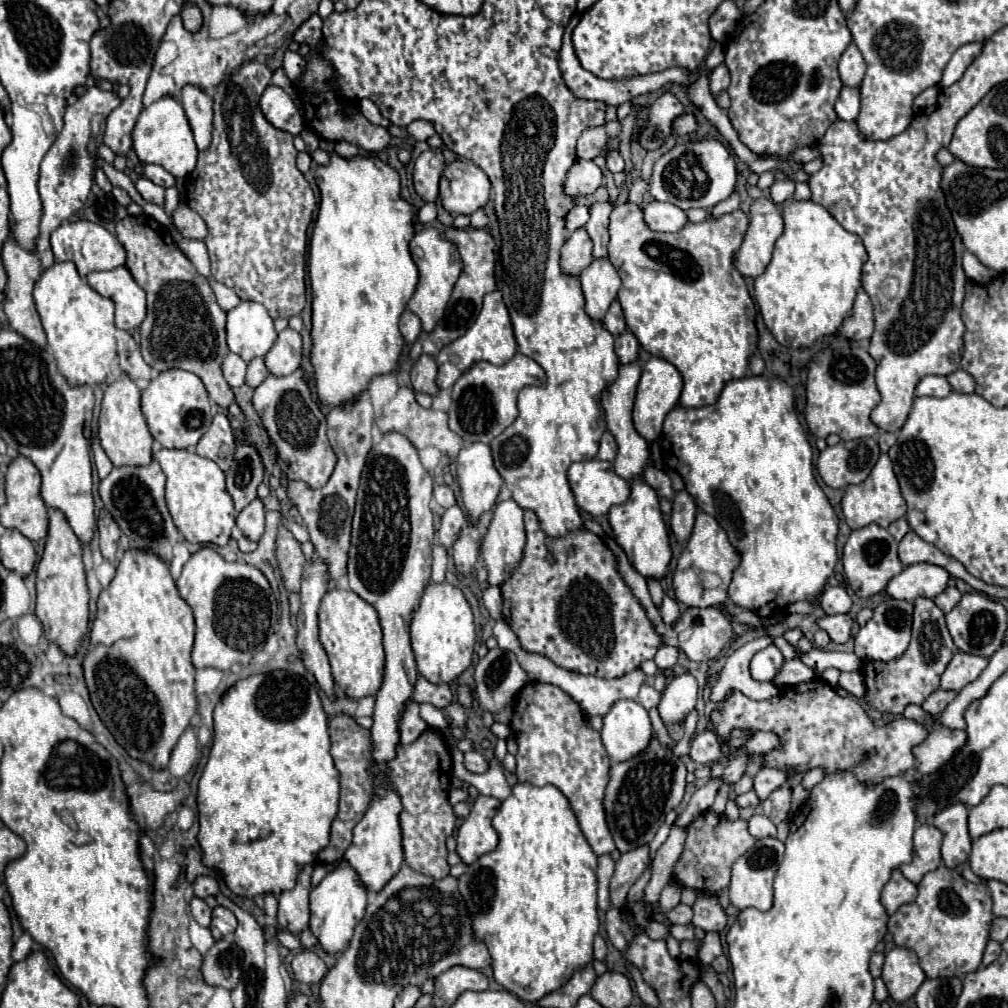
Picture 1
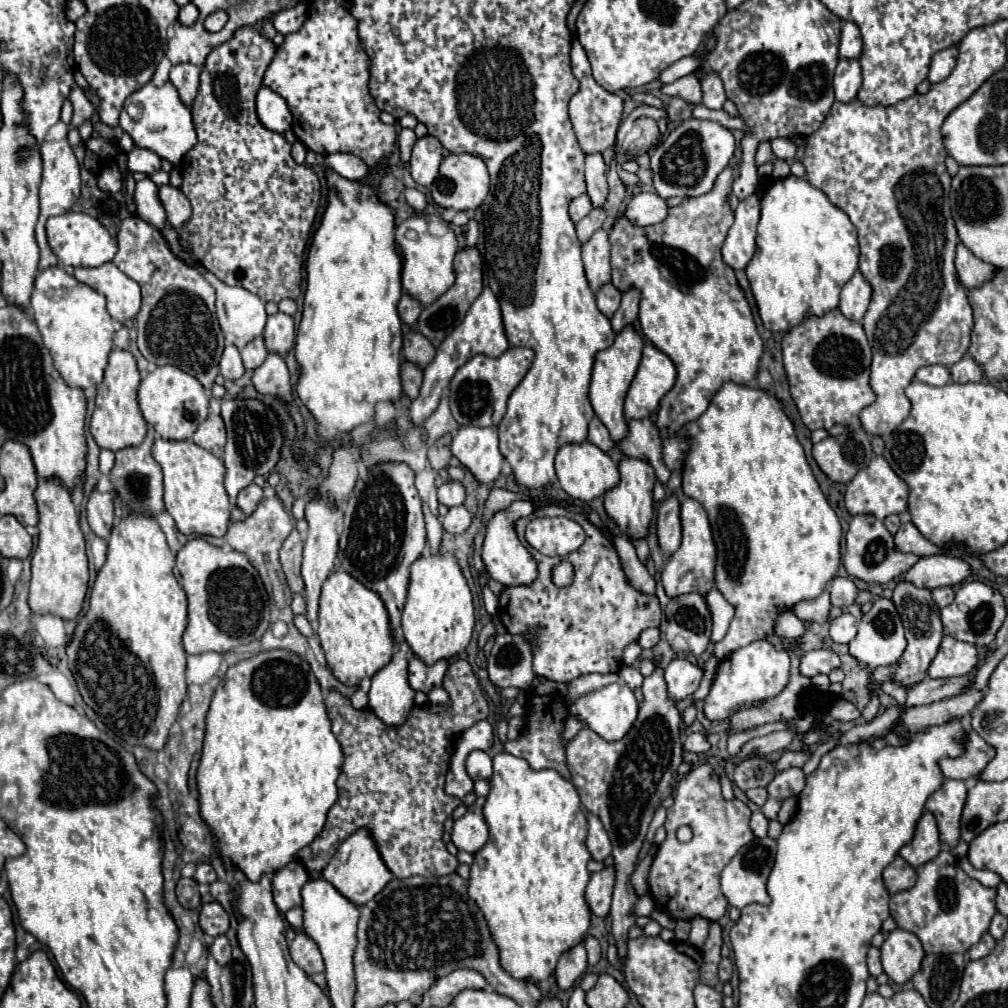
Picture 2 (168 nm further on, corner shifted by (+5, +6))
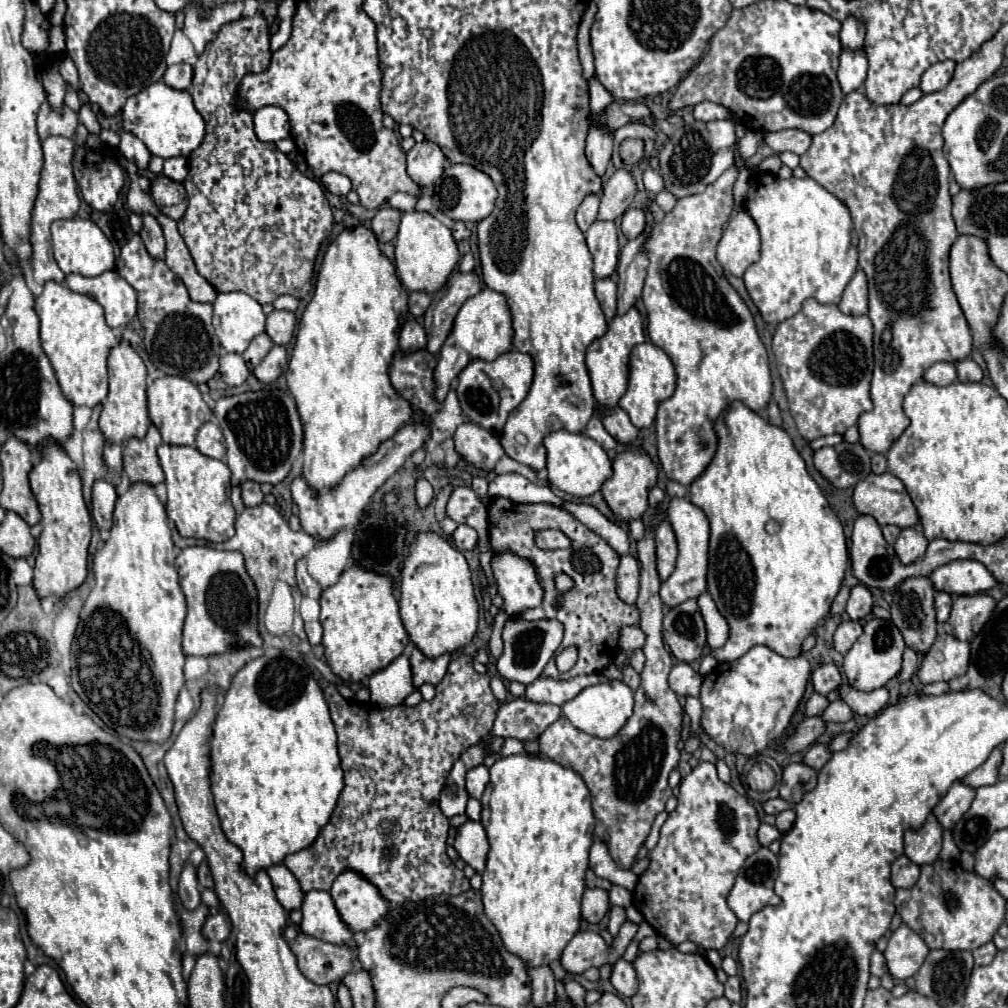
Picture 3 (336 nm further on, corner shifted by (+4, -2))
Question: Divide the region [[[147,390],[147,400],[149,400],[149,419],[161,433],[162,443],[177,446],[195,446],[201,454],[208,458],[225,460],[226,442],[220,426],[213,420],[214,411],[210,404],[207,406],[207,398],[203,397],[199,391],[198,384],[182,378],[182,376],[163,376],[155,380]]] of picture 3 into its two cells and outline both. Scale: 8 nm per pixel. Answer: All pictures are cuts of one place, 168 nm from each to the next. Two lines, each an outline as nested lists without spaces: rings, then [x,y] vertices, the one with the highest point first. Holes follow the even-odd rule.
[[[163,376],[155,380],[147,390],[147,400],[149,400],[149,419],[161,433],[162,443],[177,446],[195,446],[196,436],[203,424],[213,420],[214,411],[210,404],[207,406],[207,398],[203,397],[199,391],[198,384],[182,378],[182,376]]]
[[[215,420],[209,421],[201,426],[196,436],[197,450],[208,458],[225,460],[226,442],[220,426]]]

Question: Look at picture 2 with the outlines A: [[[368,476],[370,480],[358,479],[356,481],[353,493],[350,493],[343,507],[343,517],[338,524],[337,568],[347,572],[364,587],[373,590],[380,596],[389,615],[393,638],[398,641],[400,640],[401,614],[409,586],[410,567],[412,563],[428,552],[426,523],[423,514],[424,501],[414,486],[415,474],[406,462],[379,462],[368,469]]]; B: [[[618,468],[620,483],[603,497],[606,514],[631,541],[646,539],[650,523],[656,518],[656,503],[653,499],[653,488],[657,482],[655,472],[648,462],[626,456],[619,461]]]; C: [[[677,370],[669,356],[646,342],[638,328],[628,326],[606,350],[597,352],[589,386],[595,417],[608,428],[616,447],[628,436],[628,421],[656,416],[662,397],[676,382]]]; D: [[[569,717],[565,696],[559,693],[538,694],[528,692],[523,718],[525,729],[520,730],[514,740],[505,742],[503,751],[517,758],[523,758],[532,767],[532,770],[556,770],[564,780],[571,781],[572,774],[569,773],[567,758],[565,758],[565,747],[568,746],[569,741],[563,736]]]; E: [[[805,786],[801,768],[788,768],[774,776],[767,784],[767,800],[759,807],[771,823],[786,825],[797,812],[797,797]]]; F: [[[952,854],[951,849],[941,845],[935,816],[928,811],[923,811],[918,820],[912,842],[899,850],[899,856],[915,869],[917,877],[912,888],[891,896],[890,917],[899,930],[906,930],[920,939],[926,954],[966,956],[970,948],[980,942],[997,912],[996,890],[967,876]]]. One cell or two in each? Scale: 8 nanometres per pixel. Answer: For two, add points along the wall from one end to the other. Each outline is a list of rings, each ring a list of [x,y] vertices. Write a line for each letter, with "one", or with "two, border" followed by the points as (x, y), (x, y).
A: one
B: one
C: two, border (646, 342), (642, 346), (637, 369), (623, 401), (623, 416), (627, 421)
D: one
E: two, border (796, 797), (789, 797), (781, 805), (776, 814), (776, 822)
F: two, border (943, 847), (931, 859), (915, 869)

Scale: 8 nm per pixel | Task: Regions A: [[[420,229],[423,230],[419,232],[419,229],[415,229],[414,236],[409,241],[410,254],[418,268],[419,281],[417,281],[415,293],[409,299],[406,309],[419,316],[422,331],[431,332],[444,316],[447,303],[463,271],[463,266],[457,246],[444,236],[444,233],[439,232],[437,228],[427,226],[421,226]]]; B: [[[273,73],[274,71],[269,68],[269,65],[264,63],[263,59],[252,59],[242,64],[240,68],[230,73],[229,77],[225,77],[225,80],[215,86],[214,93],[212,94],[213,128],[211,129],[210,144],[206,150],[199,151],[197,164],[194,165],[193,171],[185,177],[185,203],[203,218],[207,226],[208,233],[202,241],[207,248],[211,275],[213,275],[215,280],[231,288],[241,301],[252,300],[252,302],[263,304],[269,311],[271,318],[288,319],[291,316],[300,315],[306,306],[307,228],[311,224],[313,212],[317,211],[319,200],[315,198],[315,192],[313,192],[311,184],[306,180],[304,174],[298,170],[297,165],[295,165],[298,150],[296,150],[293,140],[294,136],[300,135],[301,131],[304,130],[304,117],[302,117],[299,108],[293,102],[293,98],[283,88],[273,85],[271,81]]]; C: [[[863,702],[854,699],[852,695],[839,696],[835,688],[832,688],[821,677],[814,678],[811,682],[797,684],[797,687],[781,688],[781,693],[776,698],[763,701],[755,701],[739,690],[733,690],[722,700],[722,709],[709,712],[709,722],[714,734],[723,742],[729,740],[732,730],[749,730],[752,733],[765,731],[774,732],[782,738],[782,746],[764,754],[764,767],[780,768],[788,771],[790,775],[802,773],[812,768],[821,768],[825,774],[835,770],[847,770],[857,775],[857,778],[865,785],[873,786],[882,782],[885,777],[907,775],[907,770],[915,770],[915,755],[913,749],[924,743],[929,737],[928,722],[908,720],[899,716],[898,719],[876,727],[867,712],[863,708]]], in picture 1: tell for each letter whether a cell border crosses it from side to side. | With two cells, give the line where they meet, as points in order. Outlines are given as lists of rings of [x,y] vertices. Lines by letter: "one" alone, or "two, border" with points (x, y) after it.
A: one
B: two, border (272, 83), (260, 95), (258, 108), (274, 127), (287, 131), (293, 137)
C: one

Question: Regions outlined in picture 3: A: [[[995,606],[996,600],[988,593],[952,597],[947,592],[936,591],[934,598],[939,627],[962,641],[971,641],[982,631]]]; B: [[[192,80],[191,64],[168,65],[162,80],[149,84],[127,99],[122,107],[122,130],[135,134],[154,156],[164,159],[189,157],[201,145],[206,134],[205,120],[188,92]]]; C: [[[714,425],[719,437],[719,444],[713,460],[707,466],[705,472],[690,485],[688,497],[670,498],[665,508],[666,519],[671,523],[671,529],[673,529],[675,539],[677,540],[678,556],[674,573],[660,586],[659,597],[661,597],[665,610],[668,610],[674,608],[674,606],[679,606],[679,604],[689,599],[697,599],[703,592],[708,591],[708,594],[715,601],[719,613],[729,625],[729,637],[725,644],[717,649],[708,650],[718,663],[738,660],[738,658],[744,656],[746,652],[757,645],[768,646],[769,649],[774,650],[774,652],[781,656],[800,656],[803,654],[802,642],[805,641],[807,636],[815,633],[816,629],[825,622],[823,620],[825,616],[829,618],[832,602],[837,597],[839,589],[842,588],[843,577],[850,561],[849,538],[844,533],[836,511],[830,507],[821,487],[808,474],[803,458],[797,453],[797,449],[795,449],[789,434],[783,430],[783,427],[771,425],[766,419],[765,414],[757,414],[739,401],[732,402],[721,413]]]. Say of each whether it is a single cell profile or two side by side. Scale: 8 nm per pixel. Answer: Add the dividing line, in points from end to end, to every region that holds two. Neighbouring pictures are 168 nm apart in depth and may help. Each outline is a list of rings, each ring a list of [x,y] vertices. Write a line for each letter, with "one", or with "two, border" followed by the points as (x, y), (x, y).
A: two, border (952, 597), (950, 611), (942, 627)
B: two, border (161, 80), (176, 89), (187, 89)
C: two, border (688, 496), (689, 500), (704, 513), (709, 523), (706, 572), (707, 590)

